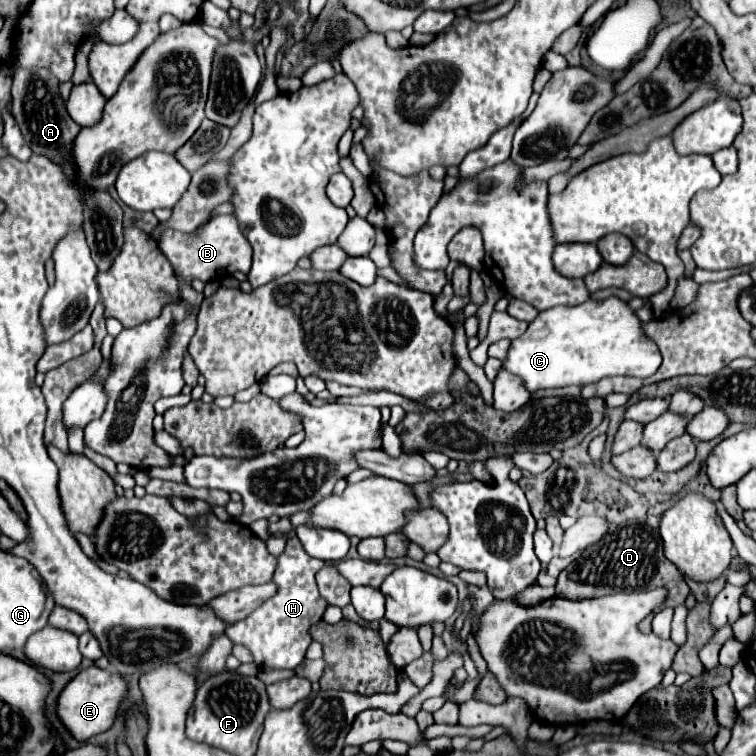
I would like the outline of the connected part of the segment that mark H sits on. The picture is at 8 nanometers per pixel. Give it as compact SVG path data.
M296 536L288 538L284 552L276 560L278 560L278 566L274 572L274 584L278 586L276 594L272 598L264 600L246 618L238 620L236 624L230 624L226 628L226 636L234 644L246 646L252 652L254 664L258 668L294 670L304 660L306 648L312 642L310 626L314 626L316 622L322 620L322 614L328 606L328 602L318 594L314 576L320 568L332 566L332 564L308 556Z

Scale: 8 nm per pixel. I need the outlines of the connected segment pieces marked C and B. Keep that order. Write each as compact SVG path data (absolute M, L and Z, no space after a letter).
M606 298L602 302L588 300L580 306L568 308L552 308L540 312L540 316L528 324L528 330L512 340L508 356L504 360L504 368L514 376L522 378L524 386L534 392L540 388L564 388L564 386L586 386L598 382L606 376L652 376L662 364L662 356L658 346L642 332L640 320L634 316L630 306L618 298Z
M234 214L214 216L208 224L200 226L196 232L190 234L166 228L158 236L158 248L170 260L176 272L176 280L180 282L178 294L182 294L184 284L192 284L192 280L196 278L202 282L210 282L210 280L222 280L236 270L248 274L252 264L252 246L240 232L240 224Z

